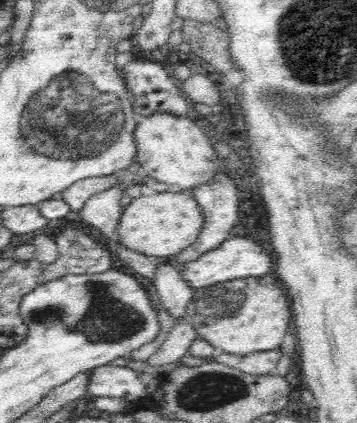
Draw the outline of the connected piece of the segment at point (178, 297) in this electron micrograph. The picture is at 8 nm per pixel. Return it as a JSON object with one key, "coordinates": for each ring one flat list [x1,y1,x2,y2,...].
{"coordinates":[[160,259,156,262,156,272,152,280,158,292,160,304,175,320,182,319,192,301,192,288,182,278,176,265]]}

